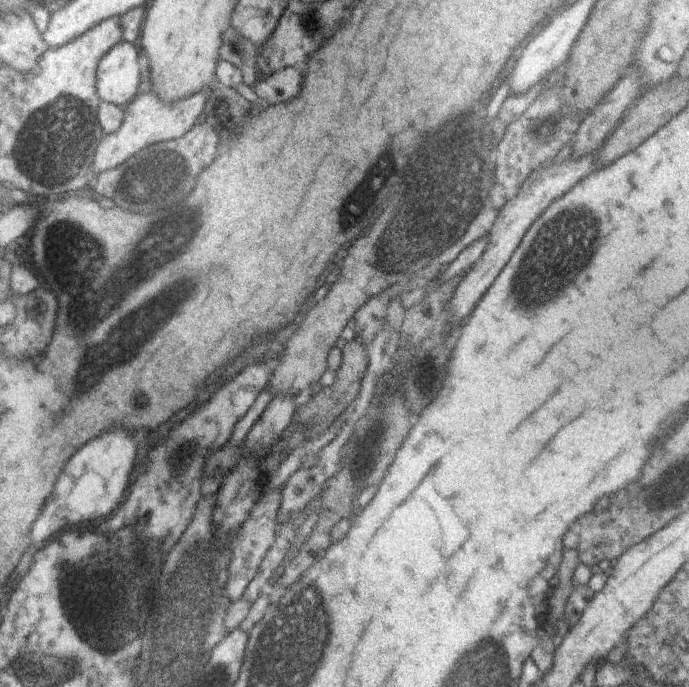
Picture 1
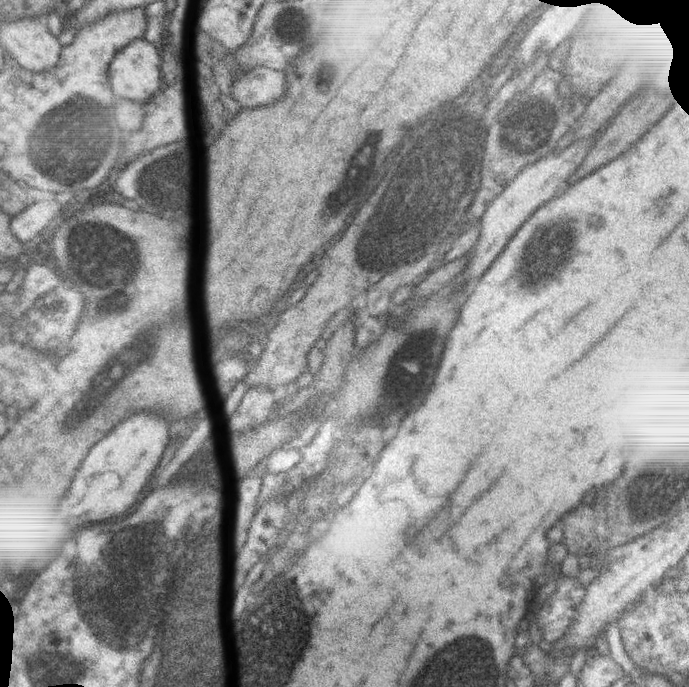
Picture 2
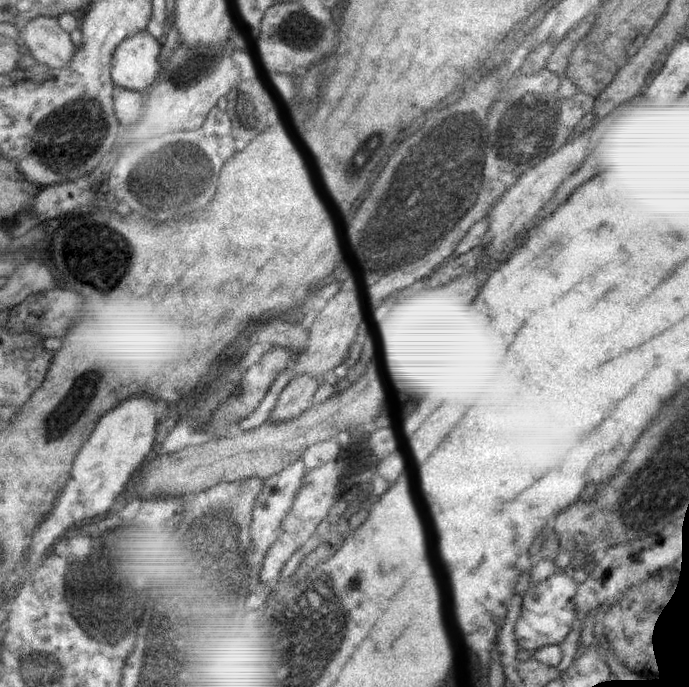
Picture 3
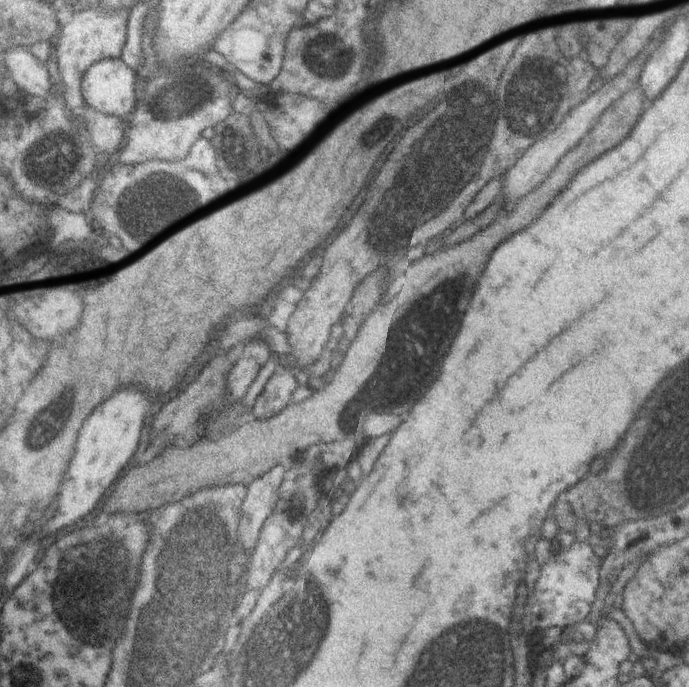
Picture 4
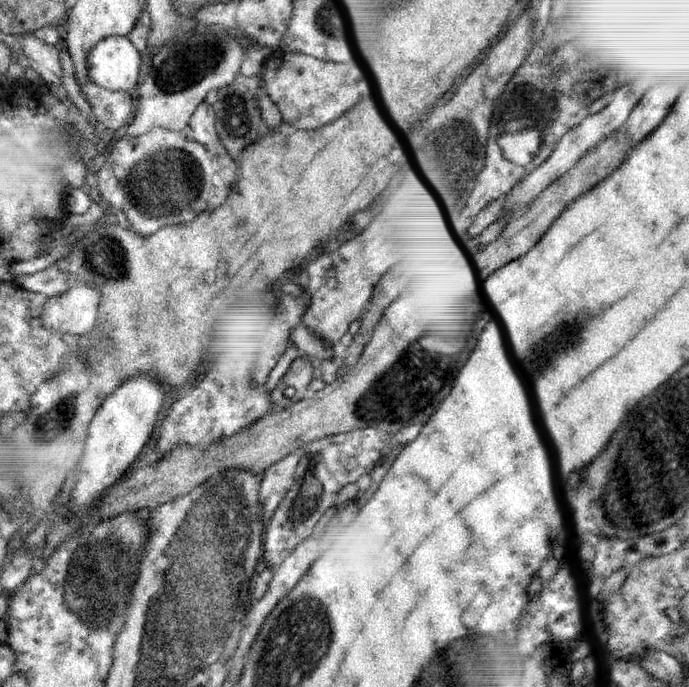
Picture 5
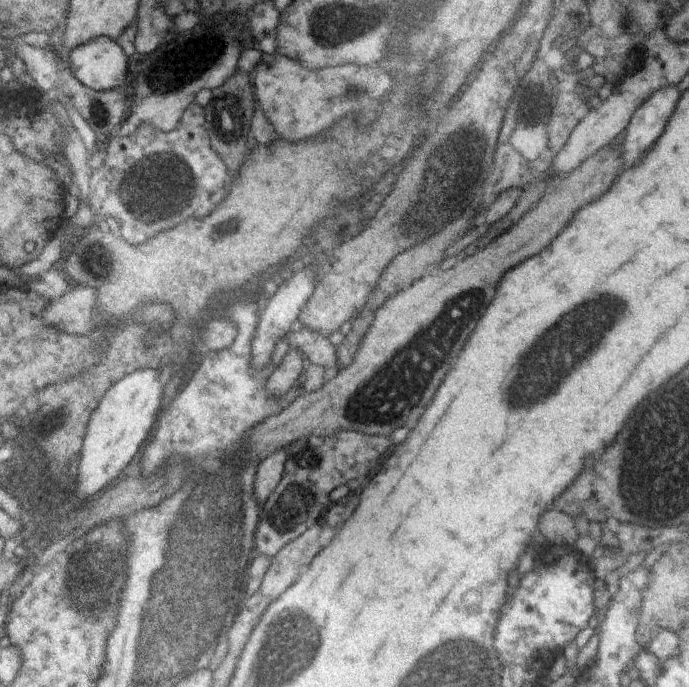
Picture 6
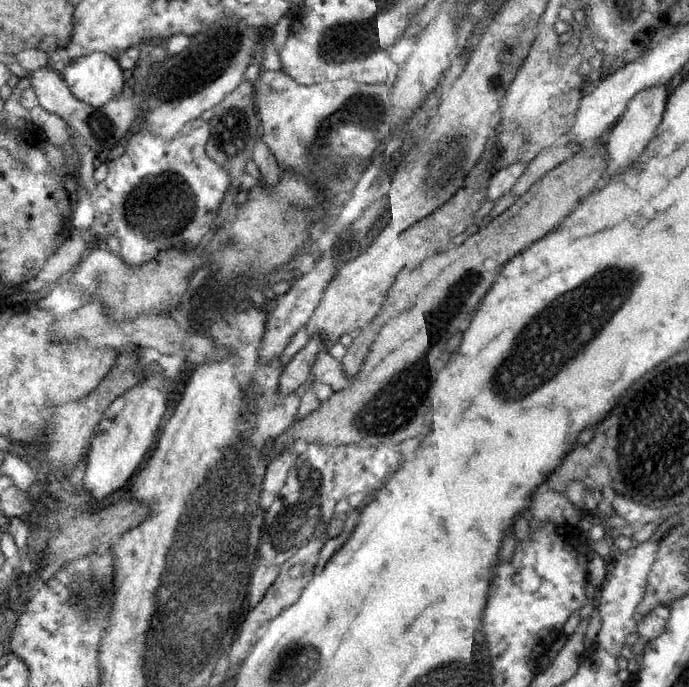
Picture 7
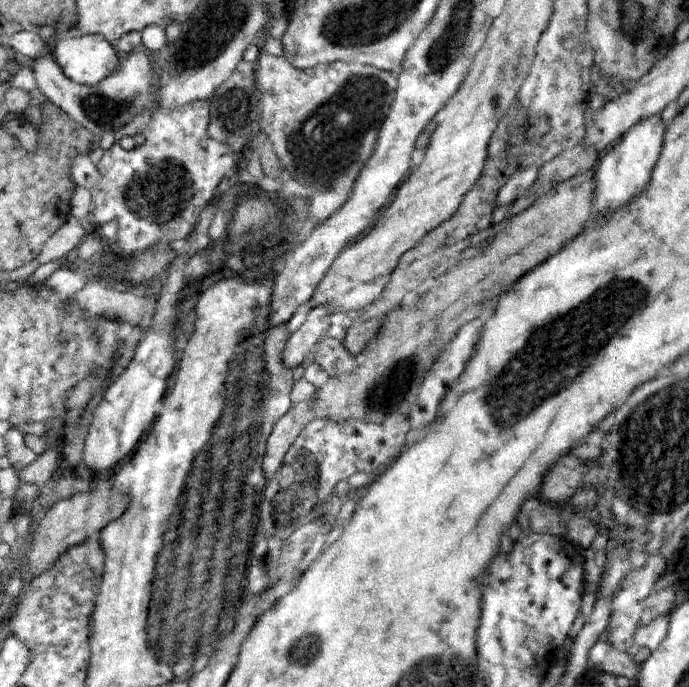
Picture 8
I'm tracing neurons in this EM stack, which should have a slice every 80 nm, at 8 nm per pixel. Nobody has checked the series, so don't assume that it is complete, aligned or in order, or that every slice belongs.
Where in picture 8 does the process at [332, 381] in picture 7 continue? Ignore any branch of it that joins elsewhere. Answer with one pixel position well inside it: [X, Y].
[331, 354]

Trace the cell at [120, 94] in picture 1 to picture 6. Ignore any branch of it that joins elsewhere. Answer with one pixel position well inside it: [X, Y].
[101, 64]

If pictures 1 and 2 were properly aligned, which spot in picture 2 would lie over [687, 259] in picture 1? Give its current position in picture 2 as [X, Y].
[681, 259]

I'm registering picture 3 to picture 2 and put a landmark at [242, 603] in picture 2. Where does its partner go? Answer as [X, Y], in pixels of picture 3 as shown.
[277, 598]

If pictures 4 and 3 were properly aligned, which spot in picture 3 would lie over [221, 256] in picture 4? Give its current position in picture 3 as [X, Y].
[248, 252]

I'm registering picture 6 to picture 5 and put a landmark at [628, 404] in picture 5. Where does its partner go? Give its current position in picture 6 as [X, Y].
[644, 398]

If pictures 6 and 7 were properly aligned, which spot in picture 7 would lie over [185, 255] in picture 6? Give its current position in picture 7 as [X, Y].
[187, 272]

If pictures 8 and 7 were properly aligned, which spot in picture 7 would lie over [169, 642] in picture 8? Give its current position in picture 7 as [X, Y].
[171, 659]

